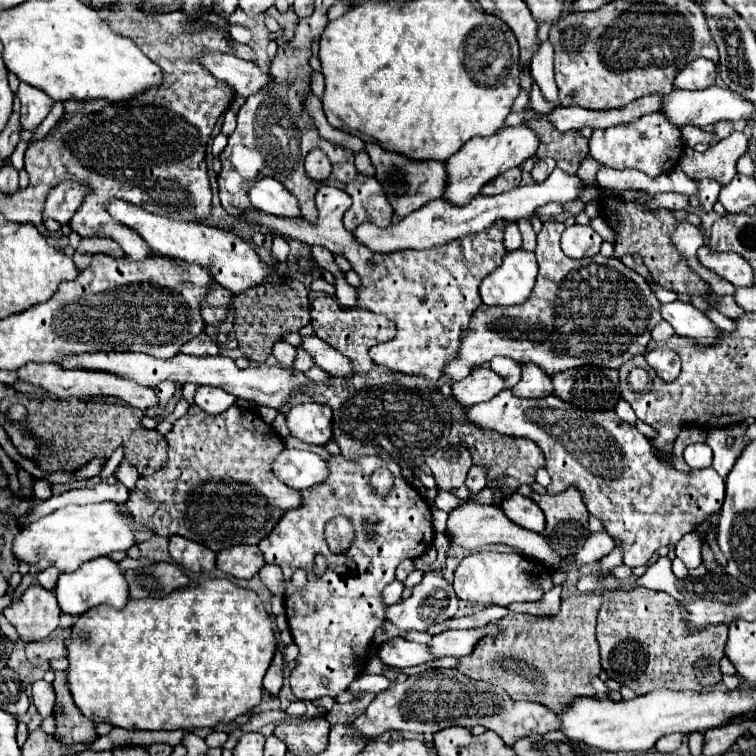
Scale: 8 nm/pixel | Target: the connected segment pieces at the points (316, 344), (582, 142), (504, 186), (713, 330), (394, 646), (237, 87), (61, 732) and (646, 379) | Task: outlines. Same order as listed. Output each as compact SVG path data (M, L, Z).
M305 336L301 346L313 356L315 364L319 368L323 368L327 374L331 374L333 378L351 378L353 376L353 362L341 354L339 350L335 350L333 346L329 346L327 342L323 342L319 336Z
M529 124L539 136L541 144L535 158L551 156L559 168L575 174L579 162L589 154L587 140L579 136L579 132L555 132L551 124Z
M513 168L513 170L507 170L505 174L497 176L495 180L487 182L481 188L481 194L501 194L501 192L509 192L511 188L519 186L519 182L521 182L521 168Z
M675 300L669 304L661 304L659 312L663 320L667 320L679 336L693 338L699 344L717 342L717 326L695 306Z
M389 640L379 646L377 654L385 664L393 668L409 668L435 660L427 644L417 644L409 640Z
M203 50L199 56L199 62L203 68L211 72L213 78L225 82L235 90L235 94L247 98L249 94L259 92L259 88L269 80L267 74L263 74L257 64L237 58L235 54L223 54L213 50Z
M55 670L55 680L53 680L53 688L57 694L57 712L55 712L55 720L57 720L57 732L55 732L55 740L59 740L59 744L63 746L73 746L79 742L95 742L99 738L99 734L95 732L95 722L87 720L81 710L75 706L69 686L67 686L67 674L63 670Z
M633 368L633 370L629 372L629 376L627 376L627 382L629 382L631 388L641 390L641 392L653 388L653 380L651 380L651 376L649 376L643 368Z

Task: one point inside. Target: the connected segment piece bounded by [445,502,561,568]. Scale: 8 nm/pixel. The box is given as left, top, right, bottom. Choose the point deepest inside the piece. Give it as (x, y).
(472, 525)

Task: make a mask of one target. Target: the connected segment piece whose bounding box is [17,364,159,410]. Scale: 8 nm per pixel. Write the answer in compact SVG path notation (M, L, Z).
M25 364L25 366L21 366L17 370L17 376L19 376L19 380L23 380L27 384L33 384L33 386L37 386L41 390L47 390L49 394L59 396L59 398L63 398L63 396L83 398L83 396L105 394L105 396L117 396L117 398L125 400L127 404L131 404L131 406L135 406L139 410L147 410L147 408L153 408L153 406L159 404L155 388L141 386L135 380L123 378L119 374L113 374L113 372L101 372L101 370L67 370L61 364Z

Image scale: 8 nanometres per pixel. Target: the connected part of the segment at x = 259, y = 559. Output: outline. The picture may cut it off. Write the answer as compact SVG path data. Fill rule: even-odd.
M239 544L217 554L217 568L235 578L251 578L265 566L265 558L257 546Z

